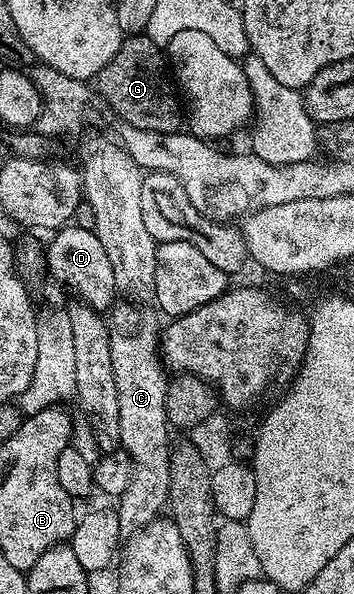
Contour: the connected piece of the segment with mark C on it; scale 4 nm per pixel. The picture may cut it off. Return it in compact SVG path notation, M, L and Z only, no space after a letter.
M132 301L117 302L115 306L111 308L110 314L107 316L106 322L108 324L108 336L110 337L110 361L114 365L114 385L118 389L118 437L120 438L120 447L128 454L130 461L132 462L132 476L130 477L130 485L126 485L126 489L118 496L118 505L115 504L114 510L118 521L120 522L121 532L125 536L131 537L140 531L146 525L155 520L161 512L165 510L168 501L168 490L170 489L170 442L168 443L168 431L170 432L170 424L166 417L166 389L168 388L168 381L170 378L169 372L166 370L164 361L160 357L160 336L162 334L161 324L156 324L156 319L147 311L147 306L137 305Z

